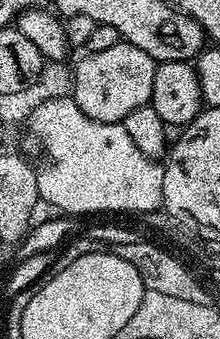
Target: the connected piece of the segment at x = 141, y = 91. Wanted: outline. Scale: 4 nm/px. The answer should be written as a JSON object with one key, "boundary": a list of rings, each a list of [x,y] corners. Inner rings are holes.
{"boundary":[[[123,42],[110,46],[110,50],[88,52],[76,64],[70,95],[82,114],[92,120],[121,123],[130,110],[138,110],[138,106],[151,101],[156,65],[157,61],[152,60],[146,50],[138,50],[138,46]]]}

